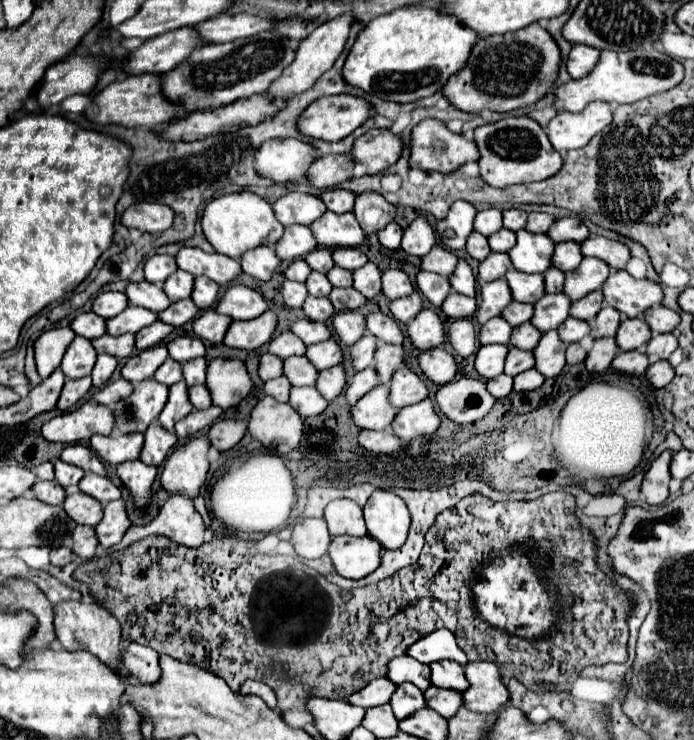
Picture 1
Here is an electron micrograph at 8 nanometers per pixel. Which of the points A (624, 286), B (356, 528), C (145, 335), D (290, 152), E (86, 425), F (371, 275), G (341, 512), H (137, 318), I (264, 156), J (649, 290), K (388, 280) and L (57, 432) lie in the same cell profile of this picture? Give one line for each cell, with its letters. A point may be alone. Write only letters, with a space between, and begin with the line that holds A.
A J
B G
C
D I
E L
F
H
K

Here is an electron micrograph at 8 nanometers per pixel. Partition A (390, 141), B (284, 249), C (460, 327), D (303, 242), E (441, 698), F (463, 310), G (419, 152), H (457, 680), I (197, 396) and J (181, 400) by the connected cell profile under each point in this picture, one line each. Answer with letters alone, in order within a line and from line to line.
A
B D
C
E
F
G
H
I
J

